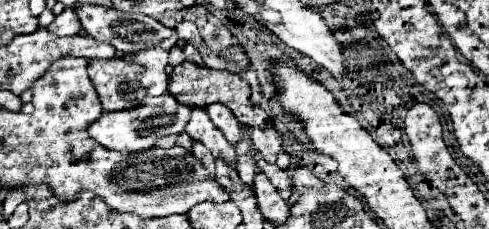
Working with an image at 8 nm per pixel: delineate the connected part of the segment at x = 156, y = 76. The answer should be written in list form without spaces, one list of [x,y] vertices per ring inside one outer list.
[[[175,31],[170,39],[158,43],[152,49],[146,49],[146,51],[140,51],[134,55],[130,55],[130,53],[124,55],[124,61],[138,63],[142,67],[142,73],[138,75],[138,83],[146,89],[148,95],[162,95],[166,91],[168,75],[166,75],[164,67],[168,63],[168,53],[176,45],[178,39]]]

